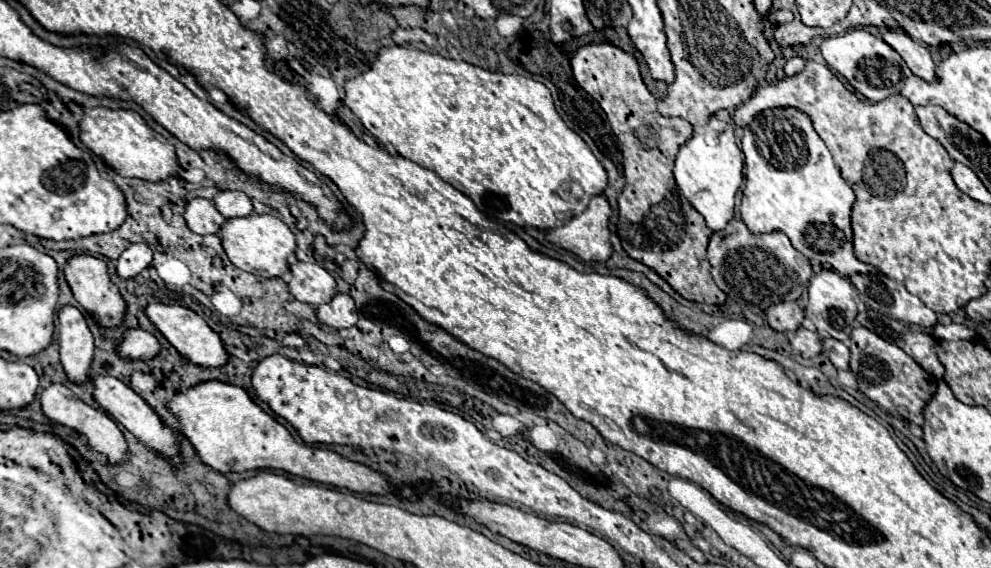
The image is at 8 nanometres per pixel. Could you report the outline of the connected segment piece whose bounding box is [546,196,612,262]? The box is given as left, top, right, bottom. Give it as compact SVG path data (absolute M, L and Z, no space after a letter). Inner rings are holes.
M594 196L594 198L590 200L588 208L586 208L580 216L572 218L568 224L564 224L564 226L560 226L560 228L548 230L548 232L546 232L546 238L548 238L552 244L556 244L556 246L574 252L578 258L582 258L582 260L586 260L586 262L604 262L604 260L608 260L610 254L612 254L610 228L608 228L608 224L610 224L610 214L612 214L612 210L610 210L610 204L608 204L606 196Z

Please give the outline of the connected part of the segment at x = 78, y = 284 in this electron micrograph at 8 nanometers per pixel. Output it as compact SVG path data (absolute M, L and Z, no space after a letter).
M78 254L78 256L72 256L64 268L64 274L66 274L66 280L72 288L72 294L74 298L78 300L78 304L94 318L94 322L98 326L104 326L104 328L118 328L122 324L122 318L126 314L126 302L124 298L120 296L118 288L112 284L110 276L108 276L108 270L106 270L106 264L100 260L100 258L94 258L90 254Z

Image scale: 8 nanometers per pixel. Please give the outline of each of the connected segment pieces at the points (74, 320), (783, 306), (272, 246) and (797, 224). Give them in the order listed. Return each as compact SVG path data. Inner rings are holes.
M64 306L58 312L58 342L60 362L66 376L74 384L84 384L94 358L94 338L86 326L86 318L78 308Z
M780 302L772 304L766 310L768 324L778 330L778 332L788 332L788 330L798 330L804 320L804 312L796 302Z
M248 214L248 216L236 216L236 218L228 218L222 228L222 248L228 256L228 260L240 268L250 272L252 270L262 270L268 276L282 276L288 272L288 254L294 254L296 248L296 238L290 232L290 228L276 216L270 214Z
M786 106L760 112L744 126L740 148L746 156L746 186L742 190L740 214L750 232L784 232L806 258L830 264L844 276L872 270L872 266L854 256L852 248L850 210L854 190L840 176L828 146L802 110Z

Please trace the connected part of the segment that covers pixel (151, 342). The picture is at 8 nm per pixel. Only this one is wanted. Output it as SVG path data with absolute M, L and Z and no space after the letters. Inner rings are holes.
M126 330L122 342L118 344L118 354L126 358L154 358L160 352L158 340L146 330Z

